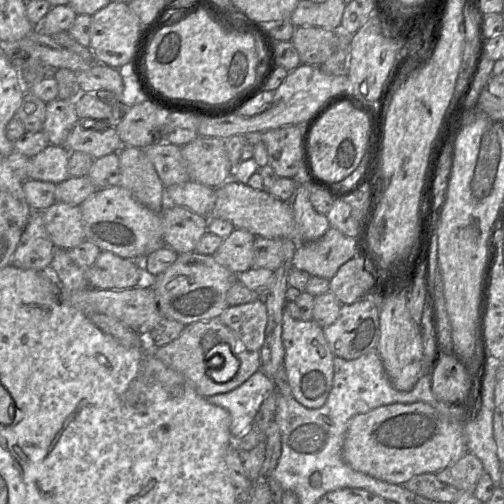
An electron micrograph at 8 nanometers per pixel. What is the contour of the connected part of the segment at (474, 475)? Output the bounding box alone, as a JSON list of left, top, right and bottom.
[435,452,484,492]

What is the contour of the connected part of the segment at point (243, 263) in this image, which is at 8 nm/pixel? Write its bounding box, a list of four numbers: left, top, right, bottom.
[213,228,255,273]

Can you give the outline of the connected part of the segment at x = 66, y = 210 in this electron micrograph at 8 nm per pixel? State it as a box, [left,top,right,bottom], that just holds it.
[43,202,85,249]

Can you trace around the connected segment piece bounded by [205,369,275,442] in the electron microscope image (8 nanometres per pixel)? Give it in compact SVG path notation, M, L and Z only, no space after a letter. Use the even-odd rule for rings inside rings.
M259 369L236 389L205 398L212 405L228 412L234 442L246 433L262 402L274 390L273 379Z

